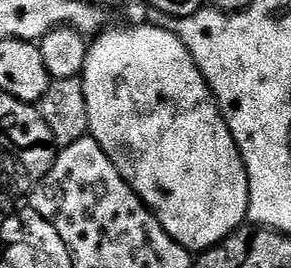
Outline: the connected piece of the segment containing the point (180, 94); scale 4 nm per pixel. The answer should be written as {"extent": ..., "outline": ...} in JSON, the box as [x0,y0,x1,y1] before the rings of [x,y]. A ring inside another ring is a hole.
{"extent":[81,23,250,251],"outline":[[[145,23],[134,25],[131,29],[107,28],[89,42],[89,47],[88,59],[81,76],[84,95],[88,99],[89,136],[94,137],[96,143],[100,143],[104,155],[112,159],[116,171],[120,171],[120,175],[136,191],[138,198],[154,212],[155,219],[160,222],[172,240],[191,251],[212,249],[225,241],[248,217],[248,203],[250,202],[248,171],[236,147],[236,139],[232,139],[232,131],[228,131],[228,123],[222,117],[222,112],[218,110],[218,101],[214,97],[214,92],[208,87],[200,67],[196,67],[188,47],[184,47],[184,43],[180,43],[180,39],[172,35],[172,31]]]}

